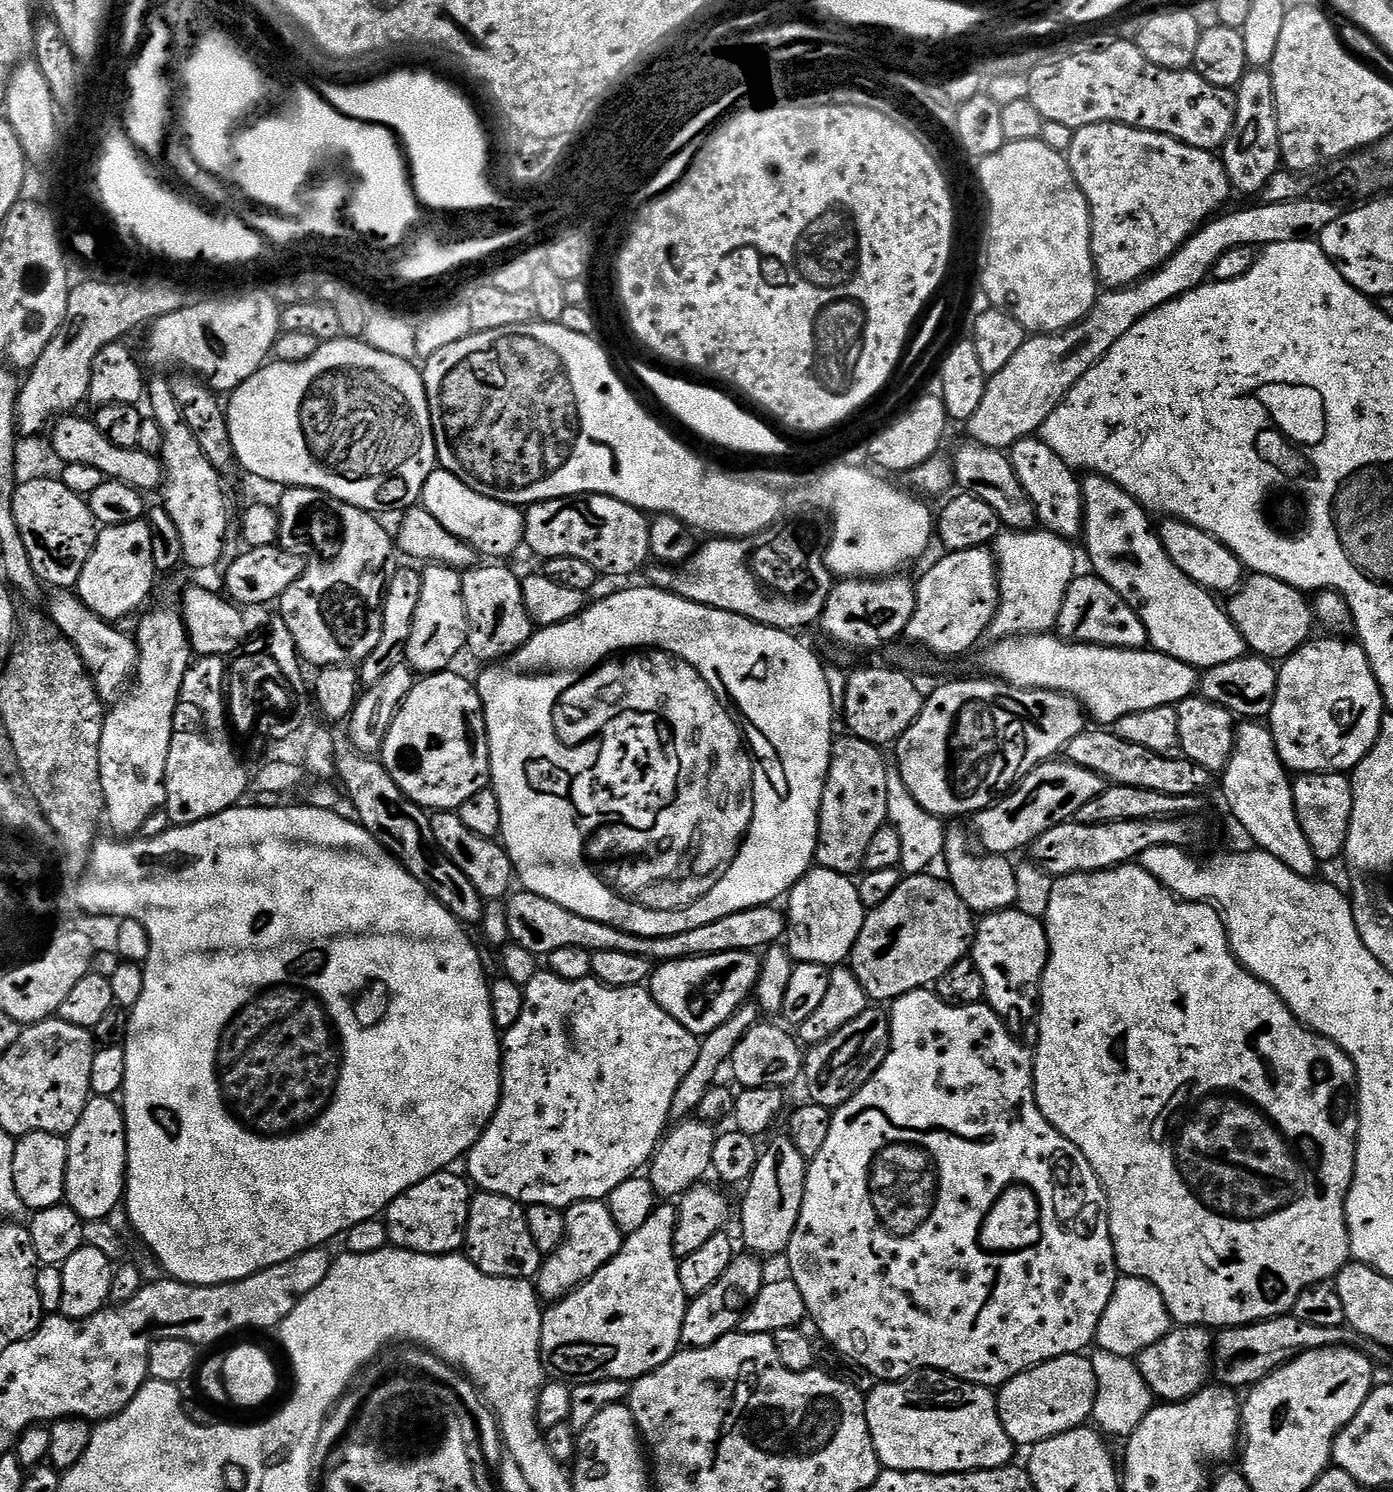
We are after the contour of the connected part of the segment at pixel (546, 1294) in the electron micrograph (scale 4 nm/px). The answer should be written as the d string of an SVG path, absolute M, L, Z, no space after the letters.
M583 1200L577 1204L571 1204L564 1212L566 1218L566 1234L563 1242L552 1252L543 1257L540 1271L534 1277L537 1293L544 1302L555 1302L563 1296L579 1288L586 1283L592 1275L606 1262L610 1262L620 1253L620 1247L624 1245L625 1237L618 1230L614 1218L610 1214L607 1203L604 1200Z

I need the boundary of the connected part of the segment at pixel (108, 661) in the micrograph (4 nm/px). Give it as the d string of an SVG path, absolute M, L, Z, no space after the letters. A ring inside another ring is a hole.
M52 588L49 591L48 608L46 612L61 637L69 640L81 656L85 670L92 677L93 686L100 699L112 702L121 695L122 689L133 679L136 671L136 641L131 635L119 632L119 627L113 626L109 621L101 620L93 614L75 591L66 588ZM124 684L124 685L123 685ZM121 687L121 688L120 688Z

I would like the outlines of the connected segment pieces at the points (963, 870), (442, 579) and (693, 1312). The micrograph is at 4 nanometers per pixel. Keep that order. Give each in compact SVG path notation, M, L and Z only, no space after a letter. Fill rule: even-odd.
M949 827L944 837L943 863L948 863L946 879L952 888L966 902L973 914L987 914L1011 909L1018 898L1016 868L1007 856L994 856L972 852L968 845L968 836L960 828Z
M428 566L423 569L422 598L414 610L414 626L404 644L403 659L416 674L443 672L468 643L468 619L462 598L461 573L454 568ZM426 569L426 570L425 570Z
M737 1255L733 1259L726 1274L722 1274L722 1278L718 1278L718 1282L714 1282L714 1286L710 1286L710 1290L706 1290L689 1303L680 1335L680 1342L684 1348L705 1348L718 1338L739 1329L744 1309L751 1304L753 1298L760 1293L766 1283L764 1268L760 1265L763 1263L755 1255L743 1255Z

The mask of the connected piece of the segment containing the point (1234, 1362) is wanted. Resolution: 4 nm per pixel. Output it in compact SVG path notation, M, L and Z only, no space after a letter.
M1285 1314L1272 1316L1268 1320L1259 1320L1257 1324L1243 1324L1237 1328L1223 1329L1215 1337L1212 1346L1212 1372L1221 1385L1233 1390L1247 1389L1255 1386L1268 1377L1271 1372L1277 1372L1289 1360L1310 1350L1319 1348L1334 1348L1337 1346L1356 1346L1362 1337L1345 1326L1343 1328L1327 1328L1313 1326L1311 1322L1302 1322L1302 1318Z

